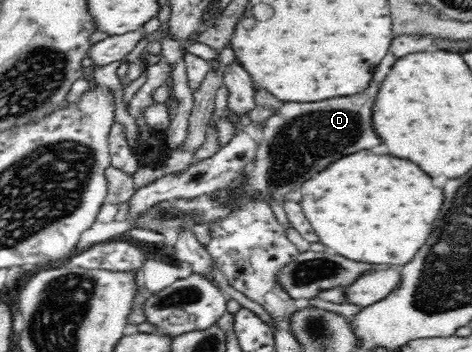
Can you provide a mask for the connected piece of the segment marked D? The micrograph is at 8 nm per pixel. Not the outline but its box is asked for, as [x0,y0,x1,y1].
[240,35,432,205]

